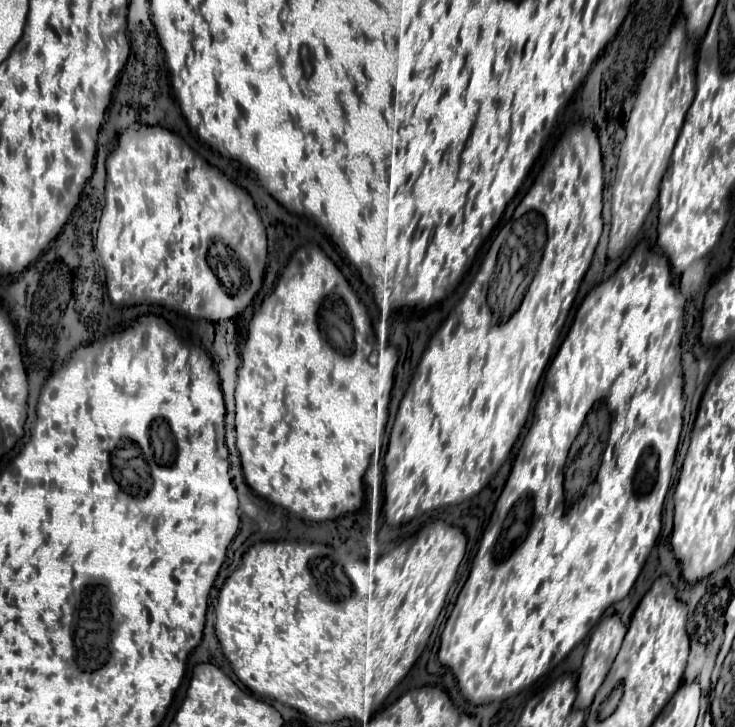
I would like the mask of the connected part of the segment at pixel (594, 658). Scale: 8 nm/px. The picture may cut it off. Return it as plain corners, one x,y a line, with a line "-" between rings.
617,614
603,618
597,624
597,628
593,630
585,656
583,656
581,672
579,672
575,708
585,710
591,706
595,692
599,690
605,674
609,672
609,668
621,648
625,632
627,632
627,628
623,626
623,622
619,620

